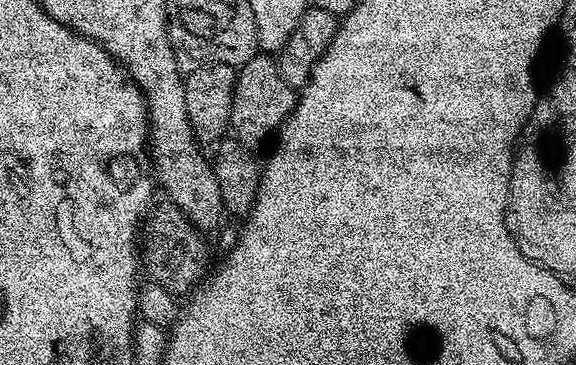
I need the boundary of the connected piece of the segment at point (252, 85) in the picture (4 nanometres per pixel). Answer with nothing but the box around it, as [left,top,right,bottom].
[230,53,296,149]

